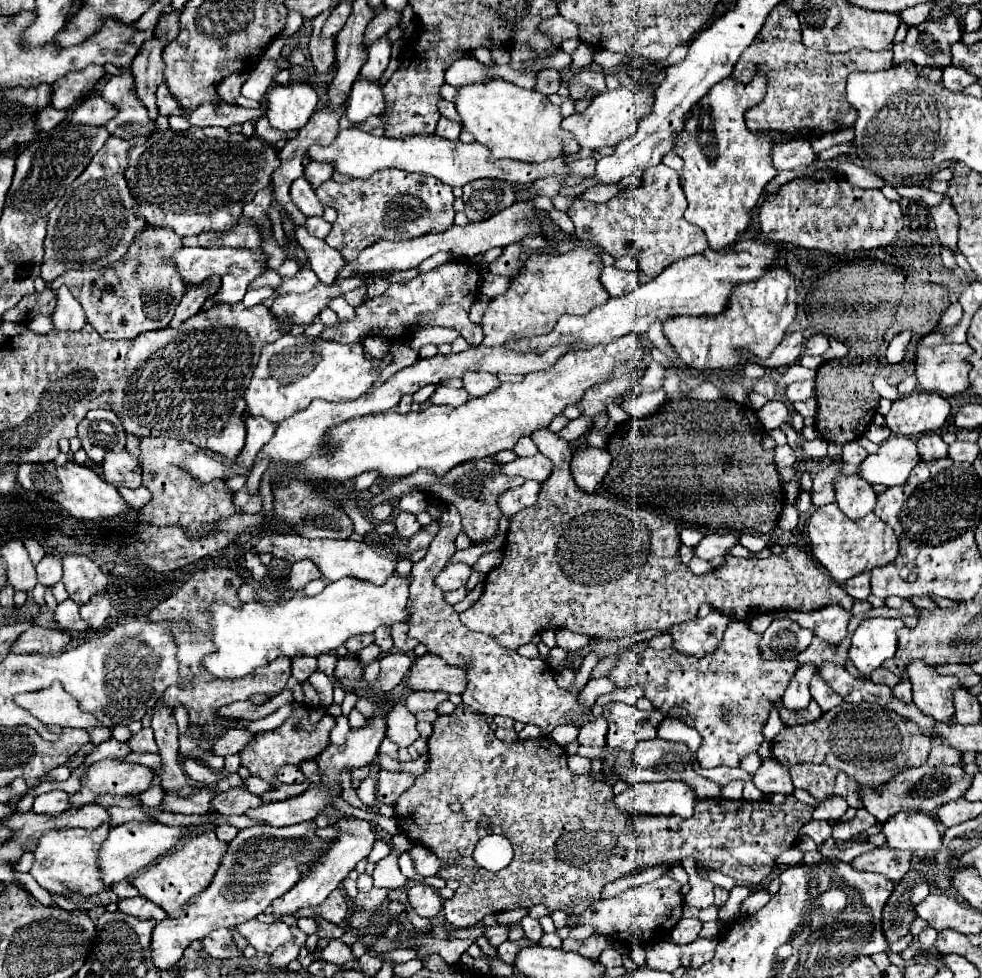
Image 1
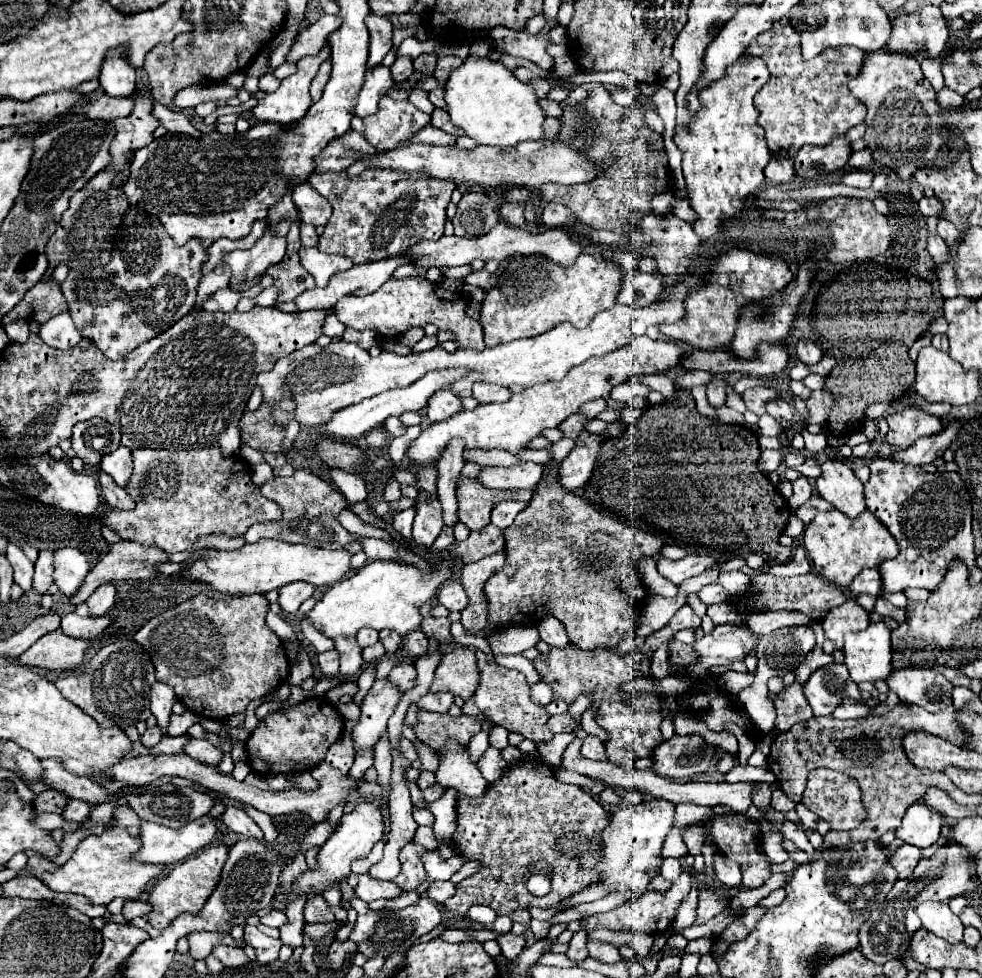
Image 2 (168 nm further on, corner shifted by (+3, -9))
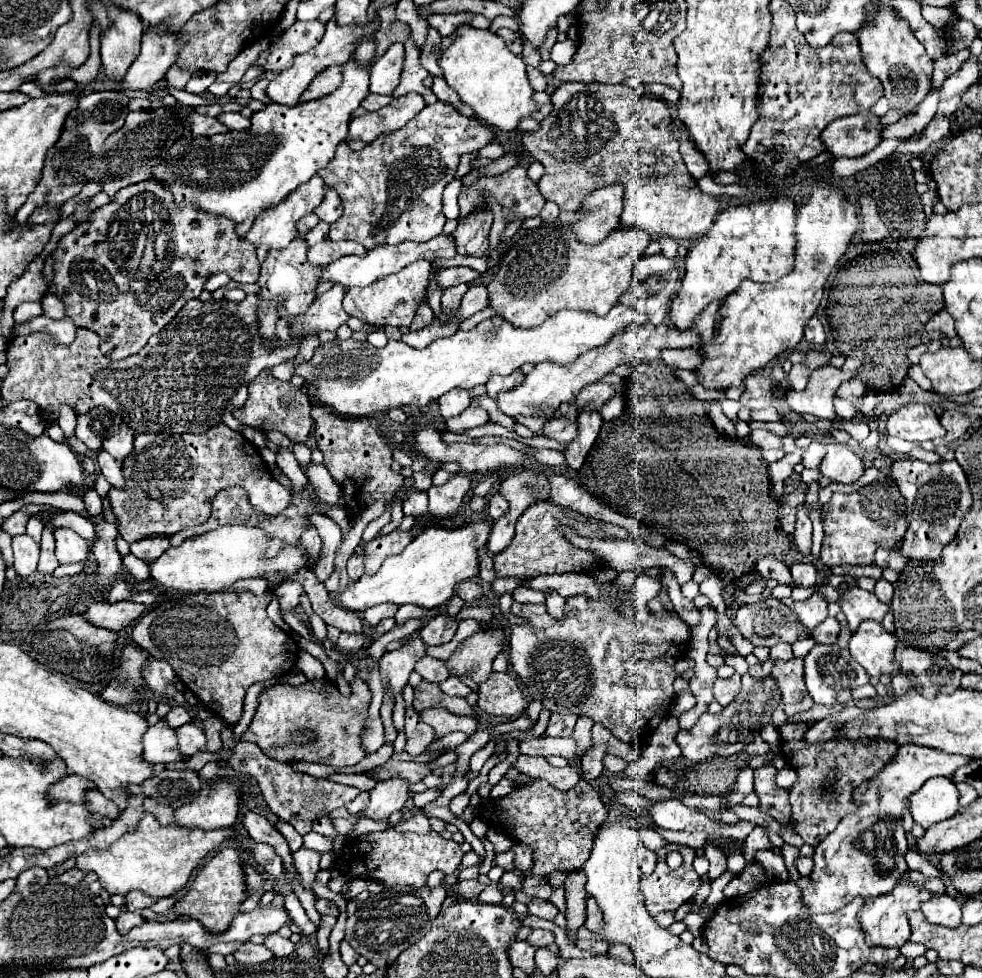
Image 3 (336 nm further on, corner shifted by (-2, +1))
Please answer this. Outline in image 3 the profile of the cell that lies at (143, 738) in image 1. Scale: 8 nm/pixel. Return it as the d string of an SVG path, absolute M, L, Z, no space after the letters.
M176 705L176 707L172 707L172 709L170 709L170 713L166 715L166 721L168 721L168 725L170 725L172 729L178 729L180 725L190 723L192 719L190 719L190 715L188 715L188 711L186 711L184 707Z

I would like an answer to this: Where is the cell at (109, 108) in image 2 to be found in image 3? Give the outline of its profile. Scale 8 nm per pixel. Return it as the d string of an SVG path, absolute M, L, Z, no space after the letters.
M144 33L142 51L120 83L120 91L150 91L176 61L178 43L174 33Z

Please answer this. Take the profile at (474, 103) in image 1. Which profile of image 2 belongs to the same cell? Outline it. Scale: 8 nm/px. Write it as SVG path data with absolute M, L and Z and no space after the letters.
M469 55L461 67L449 73L445 101L453 125L465 129L465 133L477 145L515 147L523 139L543 137L541 125L545 115L537 103L535 89L527 83L521 83L505 65L487 57Z

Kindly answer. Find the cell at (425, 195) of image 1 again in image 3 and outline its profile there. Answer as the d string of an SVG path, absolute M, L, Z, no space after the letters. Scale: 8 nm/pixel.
M436 101L430 107L424 107L412 121L406 123L396 133L382 135L378 141L366 145L362 151L352 151L346 143L336 147L334 159L318 171L326 185L330 185L342 199L344 213L342 217L330 225L330 239L352 239L362 243L366 249L374 249L376 245L396 245L406 239L410 241L428 241L442 233L446 217L442 213L442 191L454 179L460 157L466 151L478 151L488 145L492 139L492 129L486 129L482 121L474 117L460 115L452 105Z

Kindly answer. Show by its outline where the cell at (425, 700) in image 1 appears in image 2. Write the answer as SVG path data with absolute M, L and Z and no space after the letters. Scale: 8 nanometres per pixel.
M427 693L423 699L417 703L425 711L443 711L447 713L449 707L453 705L453 693Z

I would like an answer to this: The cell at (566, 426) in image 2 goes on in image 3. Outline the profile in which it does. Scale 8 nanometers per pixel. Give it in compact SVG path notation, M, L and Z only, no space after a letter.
M568 417L548 419L544 425L544 435L554 437L560 443L570 443L578 435L578 423Z

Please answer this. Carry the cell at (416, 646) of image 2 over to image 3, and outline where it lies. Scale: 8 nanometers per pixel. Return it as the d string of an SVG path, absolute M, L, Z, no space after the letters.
M436 615L432 617L422 629L420 629L420 637L426 645L442 645L446 641L446 633L448 633L448 641L454 637L458 623L454 621L454 617L444 617L444 615Z

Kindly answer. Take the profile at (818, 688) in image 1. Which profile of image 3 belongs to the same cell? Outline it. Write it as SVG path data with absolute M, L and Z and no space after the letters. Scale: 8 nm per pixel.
M816 645L806 657L804 657L806 665L804 665L804 679L806 679L806 687L810 697L816 703L822 705L832 705L832 703L848 703L852 699L852 691L860 685L866 685L870 681L870 677L866 675L866 671L856 663L856 673L854 673L854 659L850 657L848 649L842 649L838 645Z

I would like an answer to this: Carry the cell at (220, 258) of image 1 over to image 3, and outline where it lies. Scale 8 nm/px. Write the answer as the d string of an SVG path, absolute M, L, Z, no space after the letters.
M314 175L306 185L300 185L278 209L270 209L270 213L262 213L258 221L254 221L252 229L246 233L246 241L254 247L266 245L270 249L288 247L288 243L298 235L296 223L314 211L318 203L322 203L324 181Z

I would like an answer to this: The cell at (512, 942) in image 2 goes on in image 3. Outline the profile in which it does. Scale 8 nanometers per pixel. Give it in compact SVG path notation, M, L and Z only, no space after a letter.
M532 929L532 933L528 935L526 941L534 947L544 947L554 941L554 935L552 935L552 931L546 931L546 929Z

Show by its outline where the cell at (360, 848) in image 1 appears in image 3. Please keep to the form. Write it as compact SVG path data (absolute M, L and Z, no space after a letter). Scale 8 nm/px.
M382 781L370 791L370 803L362 811L374 821L386 821L394 811L400 811L410 797L408 781Z

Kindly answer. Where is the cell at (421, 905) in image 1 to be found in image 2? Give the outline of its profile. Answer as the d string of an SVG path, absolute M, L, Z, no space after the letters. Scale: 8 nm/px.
M421 895L421 899L407 907L407 909L381 909L381 911L367 911L365 915L357 917L357 923L349 935L349 941L357 945L357 953L365 955L367 959L373 959L375 955L381 955L387 959L395 951L407 951L411 945L415 945L425 933L435 929L441 923L441 911L435 901L431 901L427 895Z

